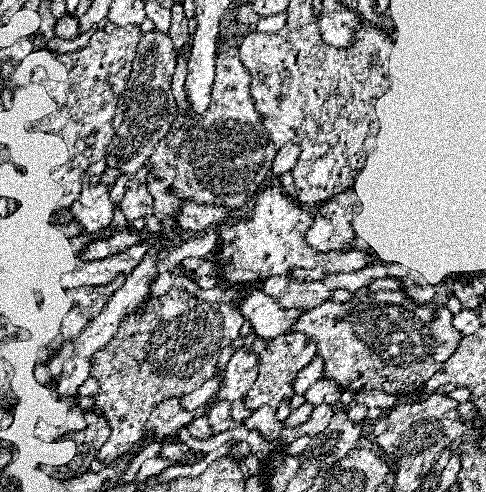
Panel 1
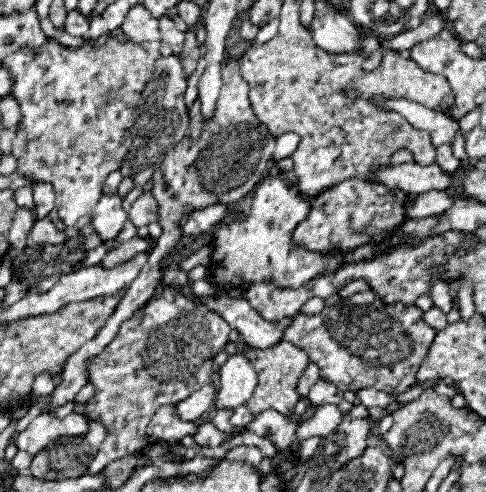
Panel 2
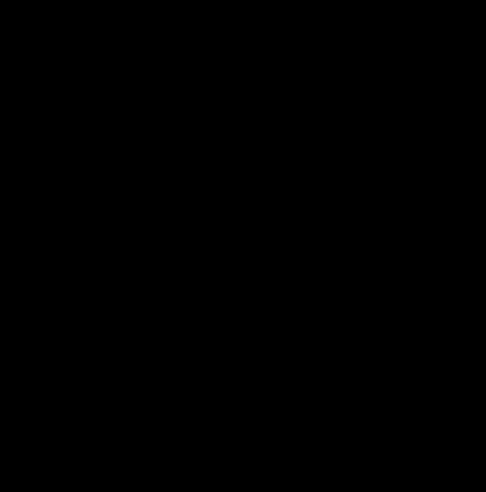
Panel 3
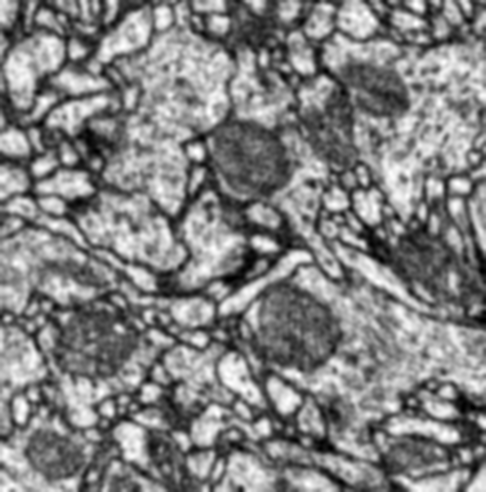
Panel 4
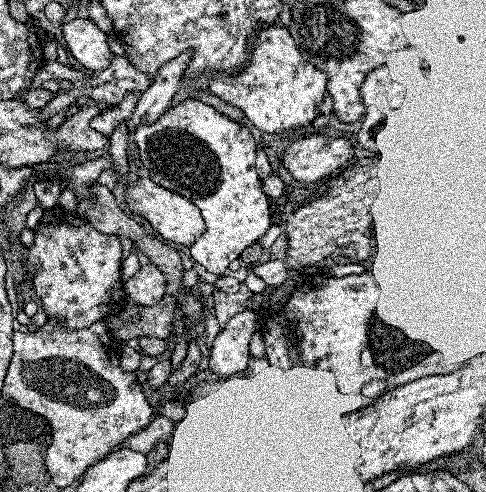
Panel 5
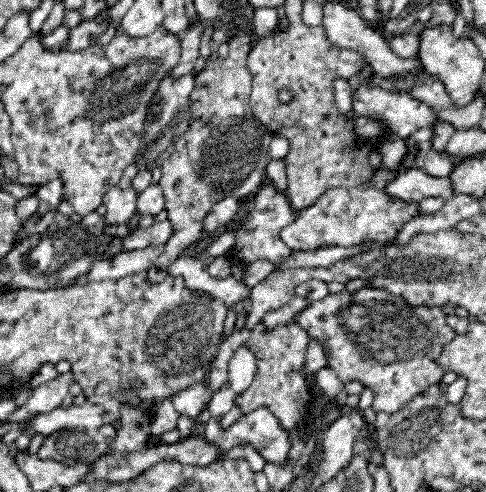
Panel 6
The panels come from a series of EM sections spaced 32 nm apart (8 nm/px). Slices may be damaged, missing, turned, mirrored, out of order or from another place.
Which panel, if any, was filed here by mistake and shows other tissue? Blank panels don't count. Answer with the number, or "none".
5

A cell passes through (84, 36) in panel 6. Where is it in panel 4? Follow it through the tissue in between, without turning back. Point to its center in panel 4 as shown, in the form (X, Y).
(409, 25)

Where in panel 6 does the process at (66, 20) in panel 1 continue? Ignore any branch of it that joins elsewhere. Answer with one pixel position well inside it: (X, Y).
(58, 40)

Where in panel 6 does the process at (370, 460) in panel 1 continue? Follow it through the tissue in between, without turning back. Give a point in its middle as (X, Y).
(352, 487)

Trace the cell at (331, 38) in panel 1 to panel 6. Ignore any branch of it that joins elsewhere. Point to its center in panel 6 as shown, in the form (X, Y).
(345, 31)

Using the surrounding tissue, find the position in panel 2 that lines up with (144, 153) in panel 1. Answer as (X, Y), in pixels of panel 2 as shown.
(154, 163)

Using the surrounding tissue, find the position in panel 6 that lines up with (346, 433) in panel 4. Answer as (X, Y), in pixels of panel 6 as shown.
(132, 427)

